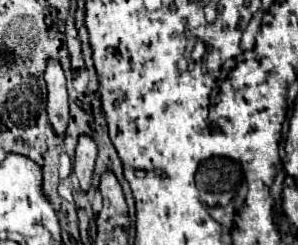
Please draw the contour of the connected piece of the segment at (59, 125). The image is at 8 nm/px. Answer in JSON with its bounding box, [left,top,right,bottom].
[44,60,68,136]

